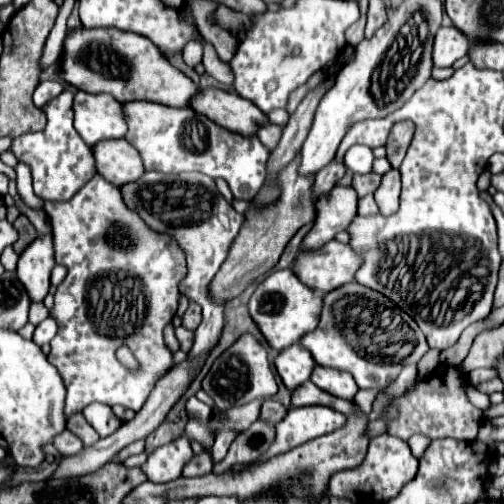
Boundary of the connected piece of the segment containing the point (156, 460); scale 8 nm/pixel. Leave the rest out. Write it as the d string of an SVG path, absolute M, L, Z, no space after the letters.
M179 437L167 445L157 447L141 465L141 471L153 483L167 483L181 477L183 467L191 459L193 459L193 449L187 437Z

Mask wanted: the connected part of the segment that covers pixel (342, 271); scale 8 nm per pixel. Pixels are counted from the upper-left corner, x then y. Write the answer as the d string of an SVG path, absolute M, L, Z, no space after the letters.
M333 239L319 251L301 253L293 271L301 277L301 281L305 281L305 285L313 285L321 293L329 293L355 281L355 273L361 265L363 257L351 245Z

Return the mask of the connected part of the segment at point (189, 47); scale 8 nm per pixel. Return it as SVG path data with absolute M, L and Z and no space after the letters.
M191 39L187 45L185 45L185 49L183 49L183 59L185 59L185 63L187 65L197 65L197 61L201 59L201 55L203 55L203 51L201 51L201 43L197 41L197 39Z

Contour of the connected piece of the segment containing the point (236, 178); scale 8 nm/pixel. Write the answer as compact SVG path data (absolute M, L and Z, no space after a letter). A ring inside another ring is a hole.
M133 101L125 105L125 115L129 117L129 133L125 135L125 139L141 153L147 171L161 171L167 175L197 171L211 179L225 179L235 199L251 201L257 195L257 189L261 187L261 177L265 177L265 157L269 157L269 149L265 149L257 137L243 137L239 133L231 133L219 127L209 117L195 113L193 109L169 109L167 105L153 105L147 101Z

